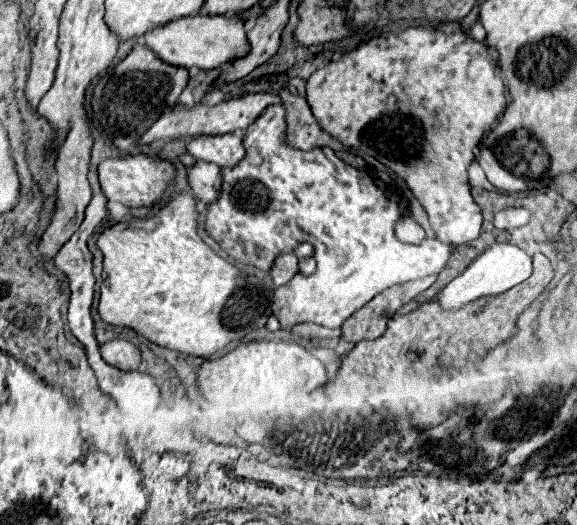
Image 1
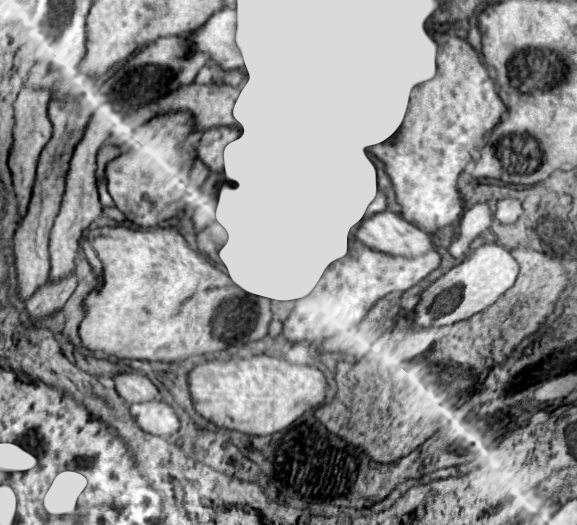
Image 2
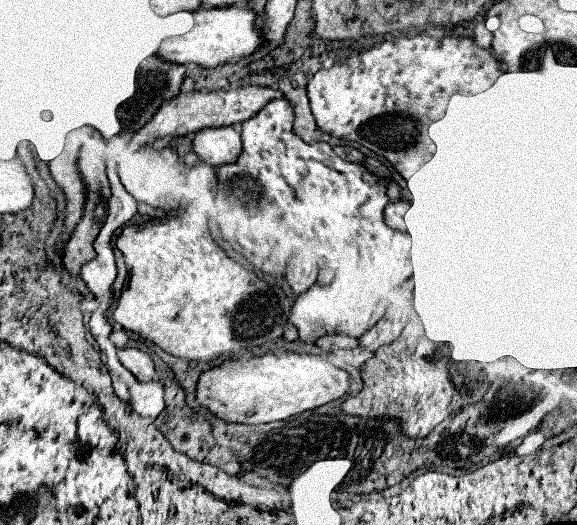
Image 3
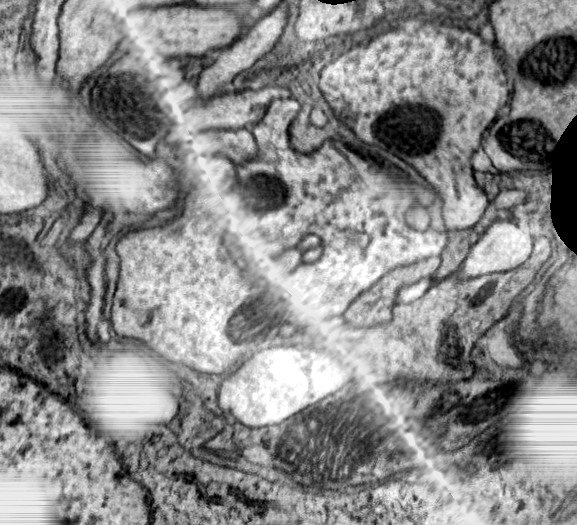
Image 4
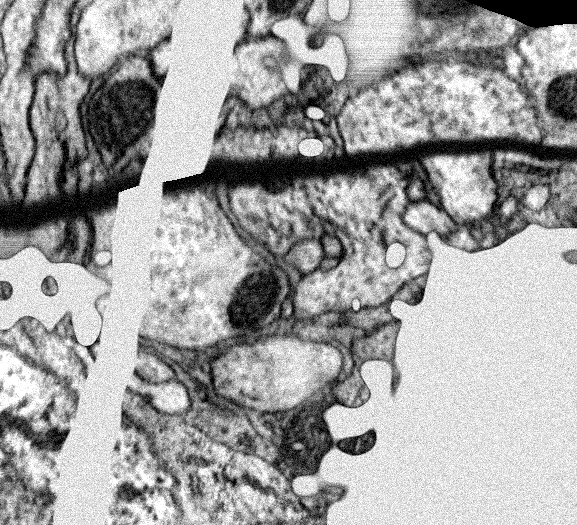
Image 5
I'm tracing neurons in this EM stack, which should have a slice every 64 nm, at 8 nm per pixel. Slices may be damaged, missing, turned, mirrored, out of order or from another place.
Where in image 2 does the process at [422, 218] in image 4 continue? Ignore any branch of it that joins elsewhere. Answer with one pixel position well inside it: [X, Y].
[390, 234]

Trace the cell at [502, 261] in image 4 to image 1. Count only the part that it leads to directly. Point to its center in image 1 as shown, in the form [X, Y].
[503, 267]

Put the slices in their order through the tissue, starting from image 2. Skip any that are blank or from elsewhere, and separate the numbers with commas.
2, 5, 3, 1, 4

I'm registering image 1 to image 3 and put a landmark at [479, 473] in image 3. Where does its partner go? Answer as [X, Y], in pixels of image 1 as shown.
[494, 488]

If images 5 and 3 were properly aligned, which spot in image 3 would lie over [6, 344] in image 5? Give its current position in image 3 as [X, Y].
[34, 353]

